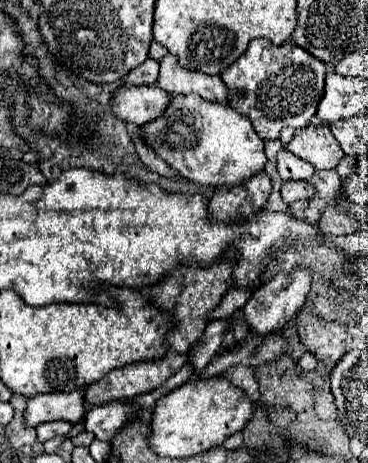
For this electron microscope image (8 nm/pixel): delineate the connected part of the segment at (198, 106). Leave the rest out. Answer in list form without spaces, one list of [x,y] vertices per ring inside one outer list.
[[[178,95],[172,97],[170,107],[166,109],[166,113],[162,117],[158,117],[156,121],[142,125],[140,127],[140,135],[146,139],[146,143],[150,147],[156,149],[156,153],[172,167],[180,173],[180,177],[204,185],[204,187],[234,187],[244,183],[246,179],[250,179],[252,175],[256,175],[258,171],[264,169],[266,165],[266,153],[264,153],[264,141],[256,135],[256,131],[252,129],[250,119],[246,119],[244,115],[238,115],[232,107],[222,105],[222,103],[208,103],[204,101],[200,95]]]

